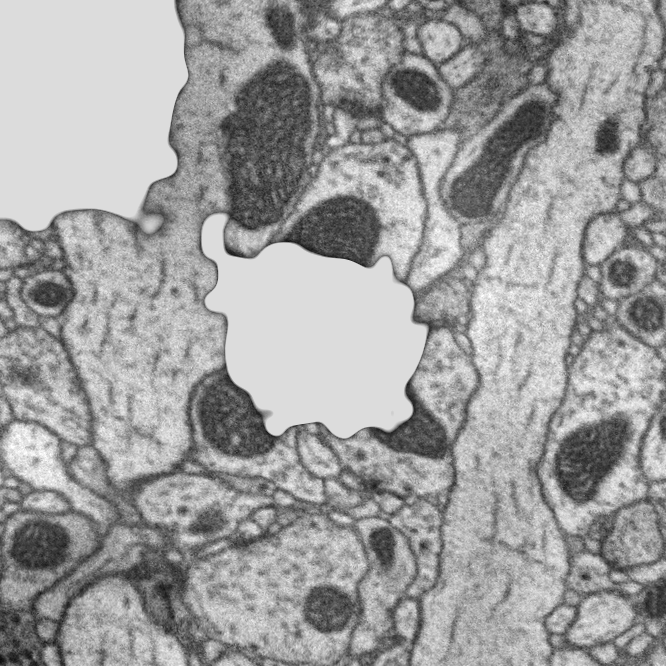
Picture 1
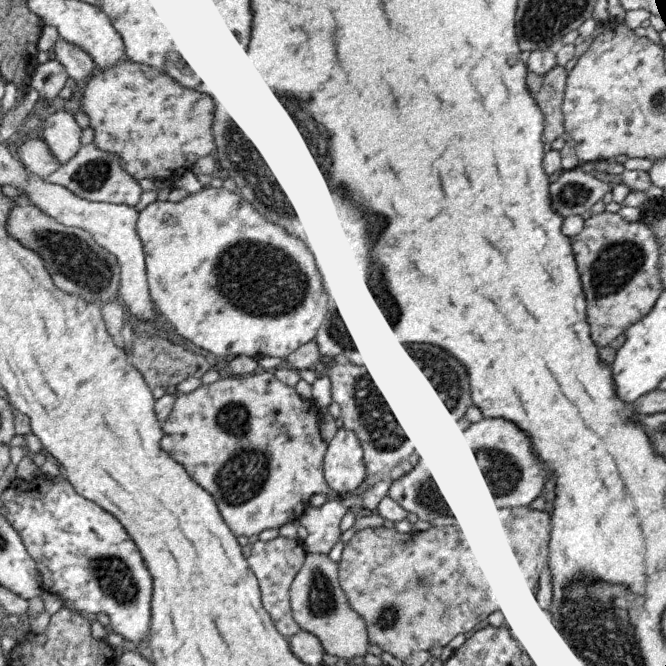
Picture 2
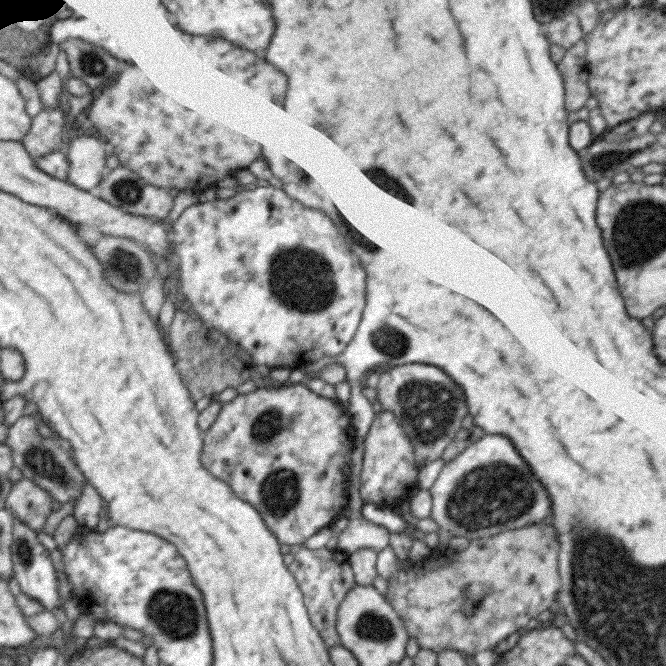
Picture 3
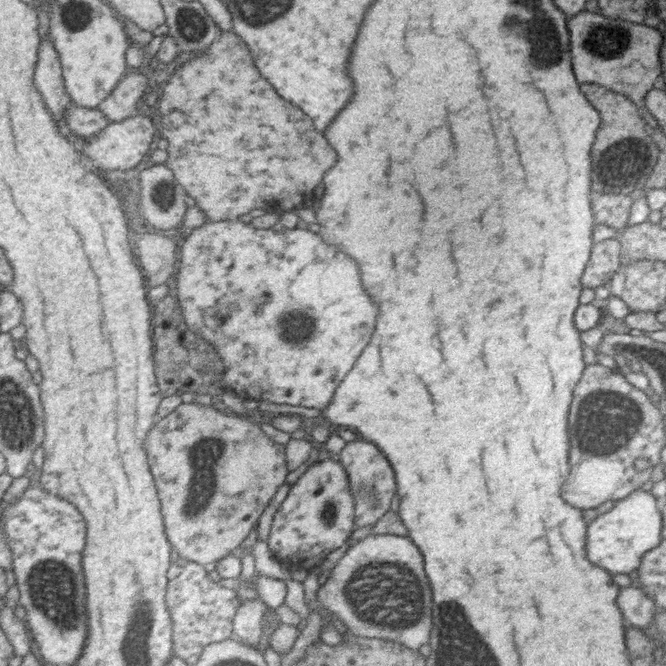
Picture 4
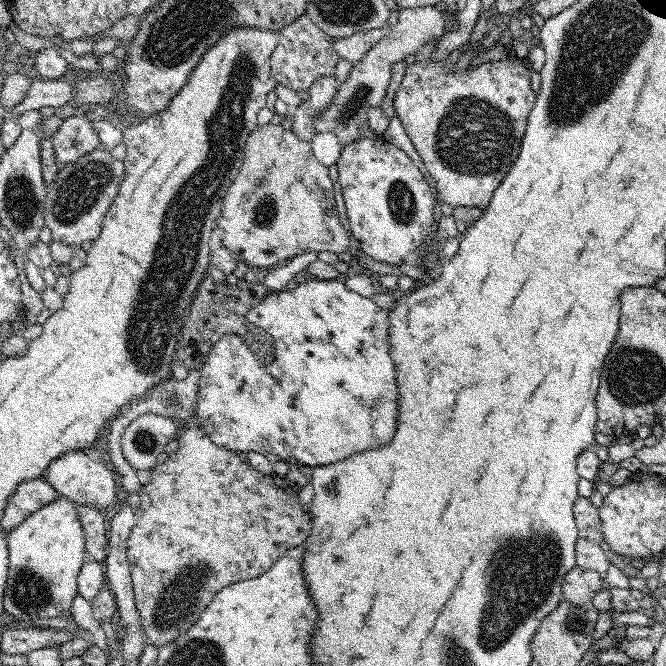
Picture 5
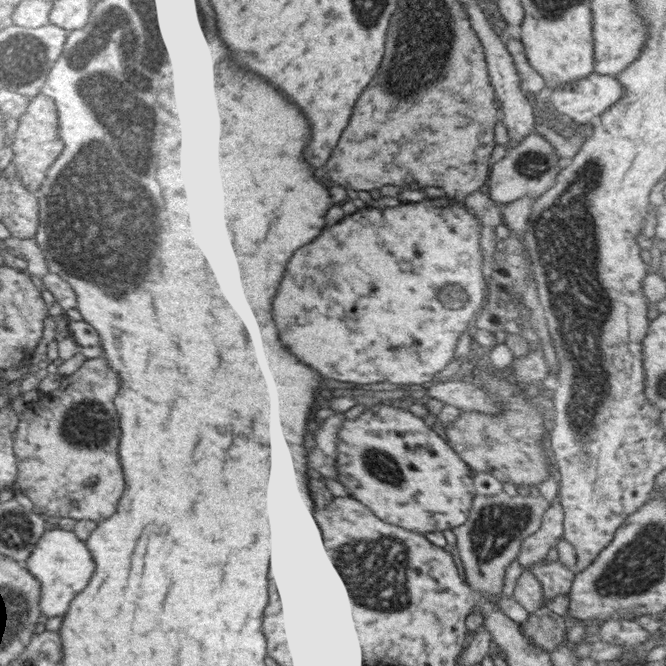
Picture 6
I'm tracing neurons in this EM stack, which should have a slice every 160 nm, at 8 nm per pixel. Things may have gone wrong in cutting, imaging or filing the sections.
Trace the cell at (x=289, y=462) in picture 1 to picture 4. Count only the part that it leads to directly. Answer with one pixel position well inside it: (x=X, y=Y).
(x=374, y=481)

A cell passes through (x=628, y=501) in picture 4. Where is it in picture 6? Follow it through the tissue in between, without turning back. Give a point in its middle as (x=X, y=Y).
(x=64, y=566)

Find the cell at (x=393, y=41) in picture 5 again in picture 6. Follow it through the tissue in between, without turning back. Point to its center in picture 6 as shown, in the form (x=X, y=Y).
(x=491, y=538)

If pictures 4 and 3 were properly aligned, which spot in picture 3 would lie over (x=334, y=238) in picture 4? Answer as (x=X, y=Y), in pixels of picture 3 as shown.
(x=305, y=182)

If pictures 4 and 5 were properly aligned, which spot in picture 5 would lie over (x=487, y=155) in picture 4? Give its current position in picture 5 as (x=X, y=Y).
(x=444, y=588)

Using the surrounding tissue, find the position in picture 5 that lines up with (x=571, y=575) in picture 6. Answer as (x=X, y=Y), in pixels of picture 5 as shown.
(x=271, y=41)

